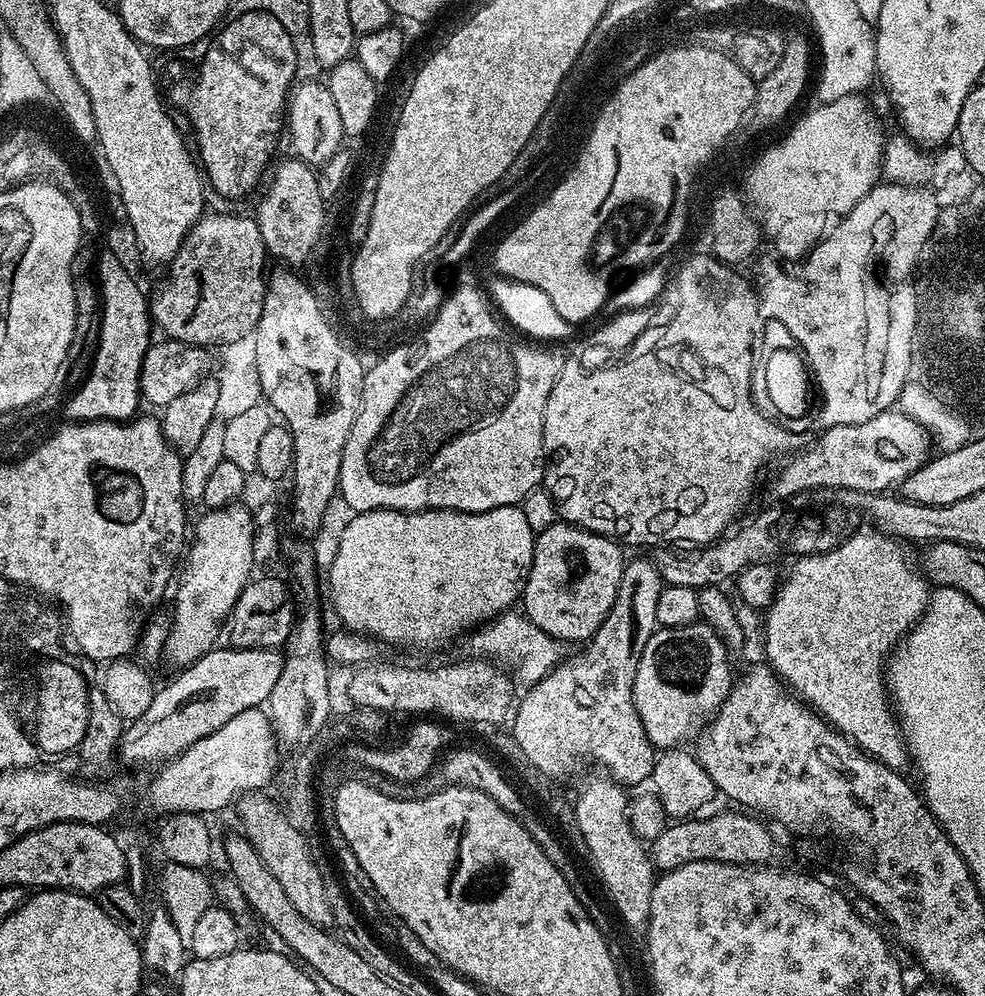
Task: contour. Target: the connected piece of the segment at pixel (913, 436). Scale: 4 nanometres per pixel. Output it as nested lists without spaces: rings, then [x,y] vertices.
[[[889,410],[882,414],[874,414],[867,422],[847,424],[824,428],[821,436],[813,444],[805,443],[799,450],[793,451],[790,458],[776,472],[776,481],[772,484],[772,492],[777,501],[784,502],[789,498],[799,497],[807,488],[819,490],[821,488],[835,488],[843,490],[849,488],[855,492],[887,493],[895,486],[903,485],[904,479],[914,474],[922,465],[927,463],[934,452],[933,438],[928,429],[924,428],[914,418],[908,417],[899,410]]]

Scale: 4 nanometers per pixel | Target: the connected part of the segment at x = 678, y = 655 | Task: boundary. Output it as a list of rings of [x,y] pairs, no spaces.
[[[697,622],[677,628],[657,627],[640,655],[632,691],[638,718],[642,718],[642,726],[653,748],[657,750],[678,748],[695,741],[704,730],[705,722],[715,716],[728,696],[728,691],[732,689],[734,675],[732,676],[728,659],[730,659],[728,648],[722,642],[720,635],[708,624]]]

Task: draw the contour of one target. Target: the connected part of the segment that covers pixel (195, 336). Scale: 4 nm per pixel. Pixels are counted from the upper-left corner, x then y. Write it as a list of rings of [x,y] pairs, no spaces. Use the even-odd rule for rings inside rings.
[[[205,215],[192,227],[188,233],[184,244],[178,250],[178,254],[167,265],[168,277],[164,280],[164,285],[153,295],[150,300],[150,316],[154,321],[155,327],[160,328],[165,337],[173,340],[181,340],[184,344],[193,346],[209,346],[208,344],[236,344],[243,336],[251,337],[256,330],[256,324],[260,320],[260,315],[264,309],[264,297],[266,295],[266,268],[264,272],[264,260],[266,261],[266,249],[262,242],[262,234],[258,230],[255,219],[248,216],[211,216]]]

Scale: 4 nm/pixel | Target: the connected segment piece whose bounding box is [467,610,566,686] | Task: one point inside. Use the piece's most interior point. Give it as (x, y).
(511, 640)

